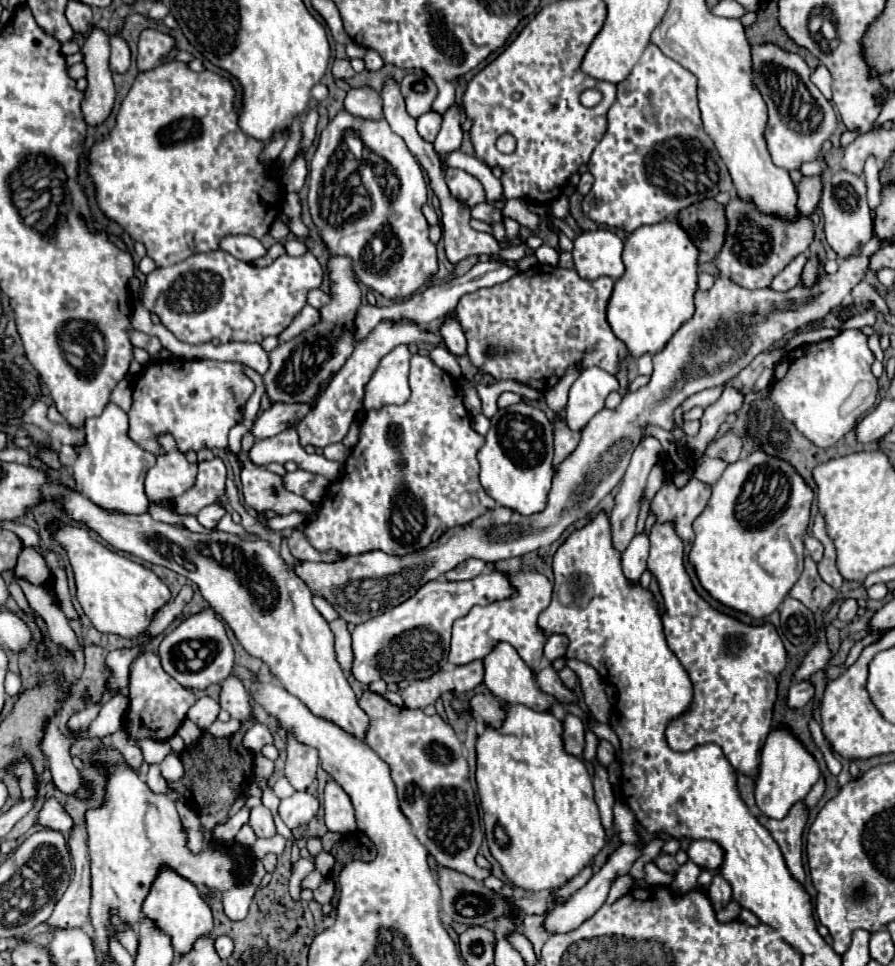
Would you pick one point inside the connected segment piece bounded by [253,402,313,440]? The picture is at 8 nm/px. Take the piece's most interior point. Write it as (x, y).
(279, 417)

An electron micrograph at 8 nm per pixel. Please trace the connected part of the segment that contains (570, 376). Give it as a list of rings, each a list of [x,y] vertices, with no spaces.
[[[571,368],[567,370],[567,378],[561,378],[557,386],[553,386],[551,390],[545,392],[545,402],[547,406],[555,412],[555,414],[561,414],[567,406],[567,392],[569,392],[569,386],[575,382],[579,370],[577,368]]]

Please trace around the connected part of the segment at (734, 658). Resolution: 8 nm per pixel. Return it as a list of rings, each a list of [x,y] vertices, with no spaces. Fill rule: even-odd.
[[[655,524],[651,530],[647,570],[657,578],[663,596],[663,632],[671,652],[693,682],[693,700],[681,716],[669,722],[665,738],[671,750],[689,752],[701,744],[717,744],[741,772],[755,776],[761,748],[771,730],[777,700],[777,676],[785,668],[785,646],[773,624],[745,624],[715,610],[693,588],[683,564],[683,540],[671,524]]]

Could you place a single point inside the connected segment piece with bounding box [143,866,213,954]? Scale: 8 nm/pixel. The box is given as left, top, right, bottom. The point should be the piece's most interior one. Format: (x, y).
(173, 902)

